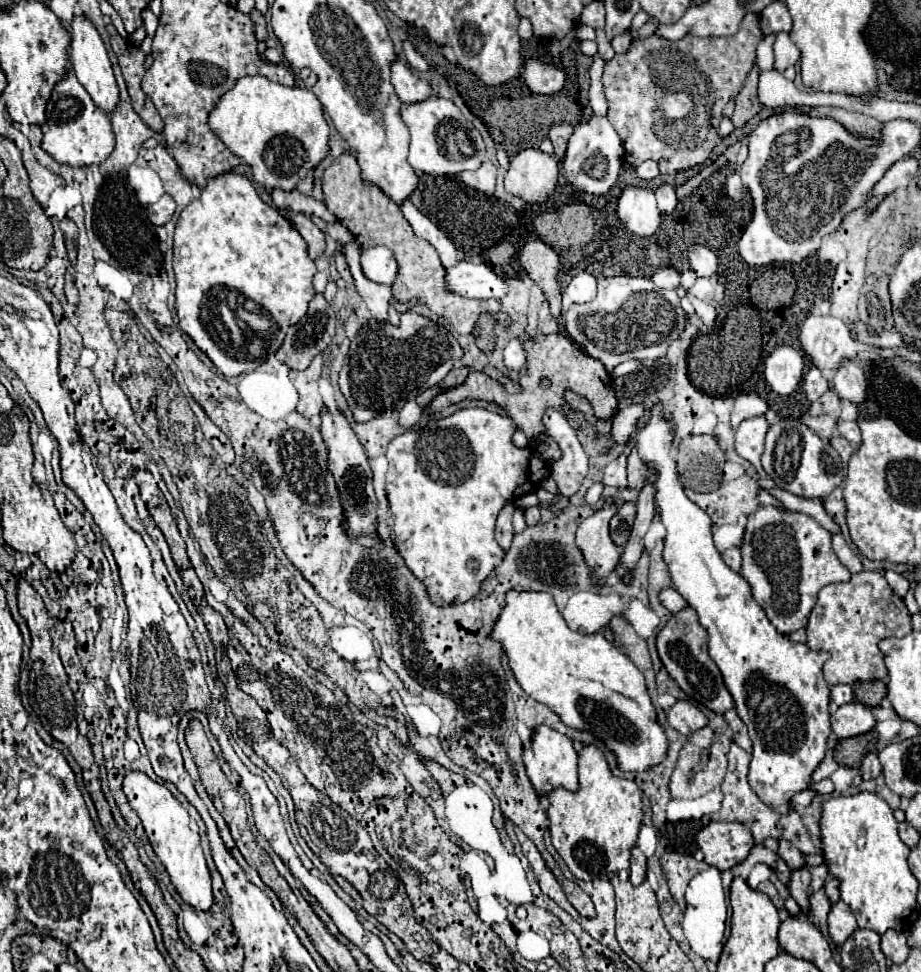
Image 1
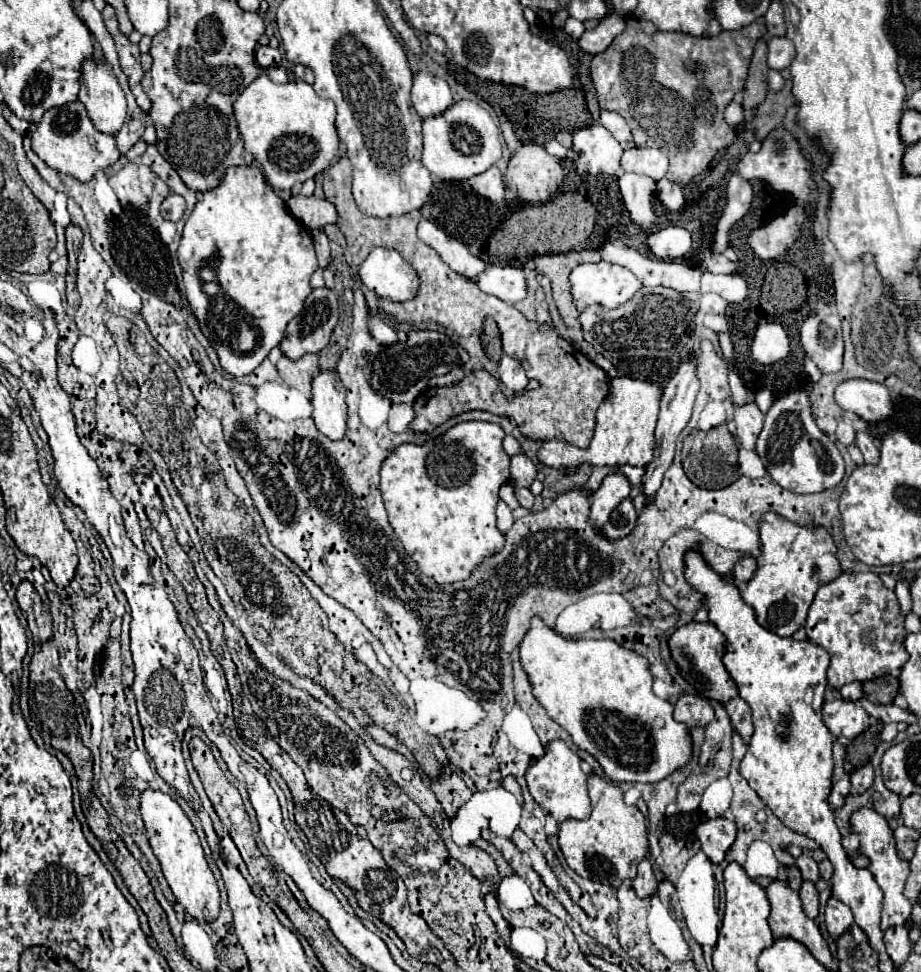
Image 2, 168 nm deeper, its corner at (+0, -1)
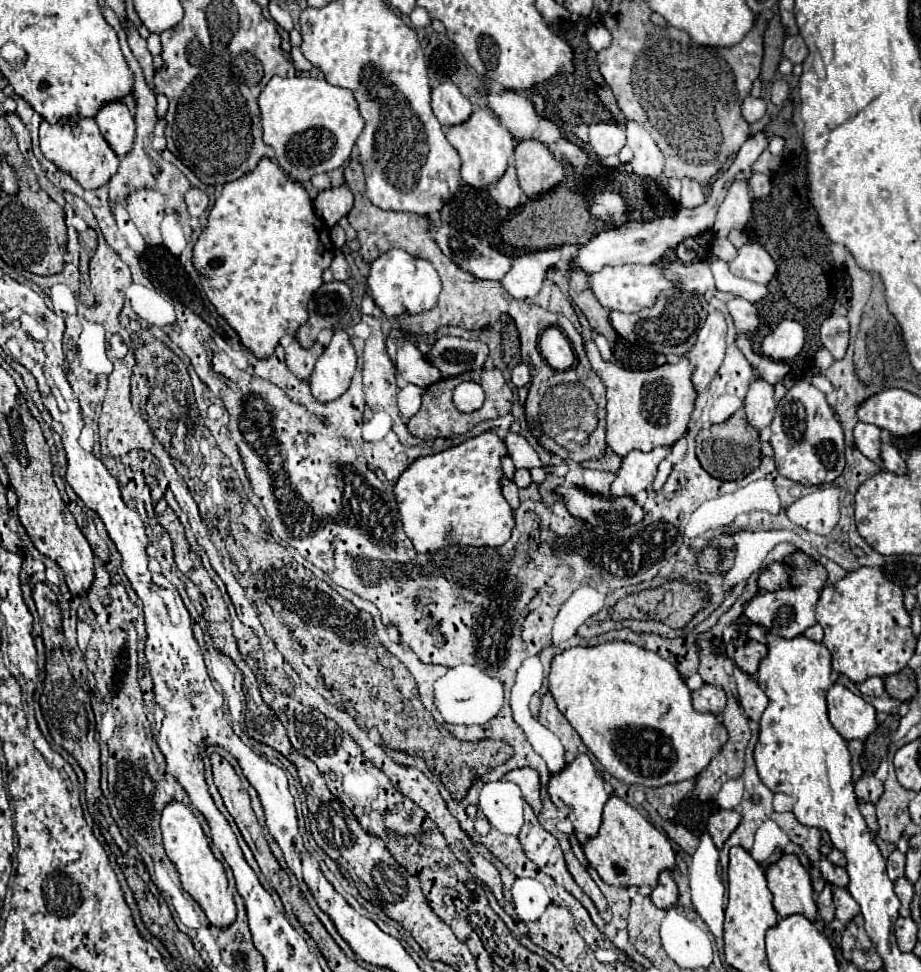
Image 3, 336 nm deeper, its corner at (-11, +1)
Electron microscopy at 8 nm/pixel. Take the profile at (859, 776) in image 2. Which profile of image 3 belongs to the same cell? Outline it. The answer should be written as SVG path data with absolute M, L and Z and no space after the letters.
M866 775L862 779L856 781L854 785L854 791L856 791L856 797L858 801L868 801L868 803L876 803L884 791L884 785L882 781L878 781L874 775Z

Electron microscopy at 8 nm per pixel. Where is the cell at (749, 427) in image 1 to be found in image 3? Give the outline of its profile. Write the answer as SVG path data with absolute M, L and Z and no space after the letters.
M754 379L748 387L746 395L746 415L750 425L756 429L764 429L770 425L776 413L776 399L774 399L774 385L764 379Z

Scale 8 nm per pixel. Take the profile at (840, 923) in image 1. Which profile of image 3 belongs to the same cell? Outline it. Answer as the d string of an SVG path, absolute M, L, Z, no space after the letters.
M836 887L834 889L834 903L836 903L836 919L846 925L854 915L860 913L858 903L852 899L852 895L848 893L848 889Z

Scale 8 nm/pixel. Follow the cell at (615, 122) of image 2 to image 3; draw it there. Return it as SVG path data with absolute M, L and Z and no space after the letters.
M626 121L624 129L626 129L626 143L634 151L634 159L632 159L634 173L642 177L652 177L652 179L662 175L664 155L654 143L654 139L650 137L650 133L634 121Z

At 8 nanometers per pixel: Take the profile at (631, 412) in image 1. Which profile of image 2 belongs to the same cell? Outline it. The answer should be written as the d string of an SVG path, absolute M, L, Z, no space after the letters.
M629 377L611 379L611 393L597 411L597 427L589 449L579 449L573 445L563 445L563 441L545 441L537 451L537 459L545 467L567 467L579 463L591 465L633 465L645 467L653 459L655 449L655 423L659 413L661 389L655 383L637 381Z

